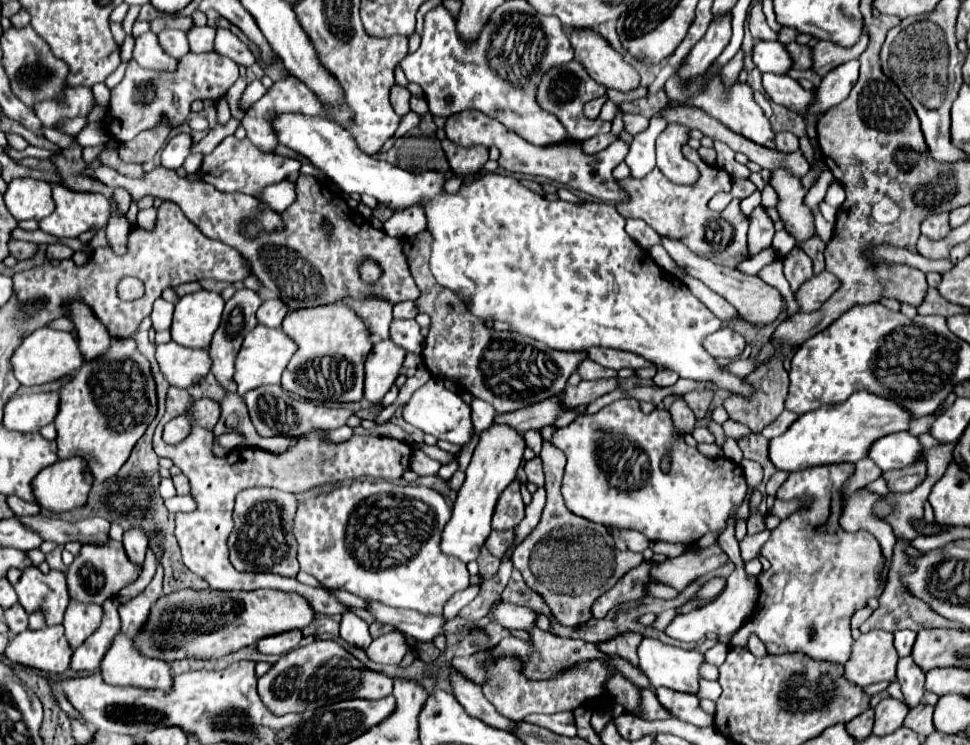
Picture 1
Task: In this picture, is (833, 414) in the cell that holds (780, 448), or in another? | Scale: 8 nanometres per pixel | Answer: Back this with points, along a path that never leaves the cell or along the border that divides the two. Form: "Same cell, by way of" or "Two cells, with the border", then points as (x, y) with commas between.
Same cell, by way of (786, 448)

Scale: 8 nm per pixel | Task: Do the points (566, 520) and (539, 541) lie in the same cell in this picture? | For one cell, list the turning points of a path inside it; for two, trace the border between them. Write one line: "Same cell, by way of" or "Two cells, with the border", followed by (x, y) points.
Same cell, by way of (557, 534)

